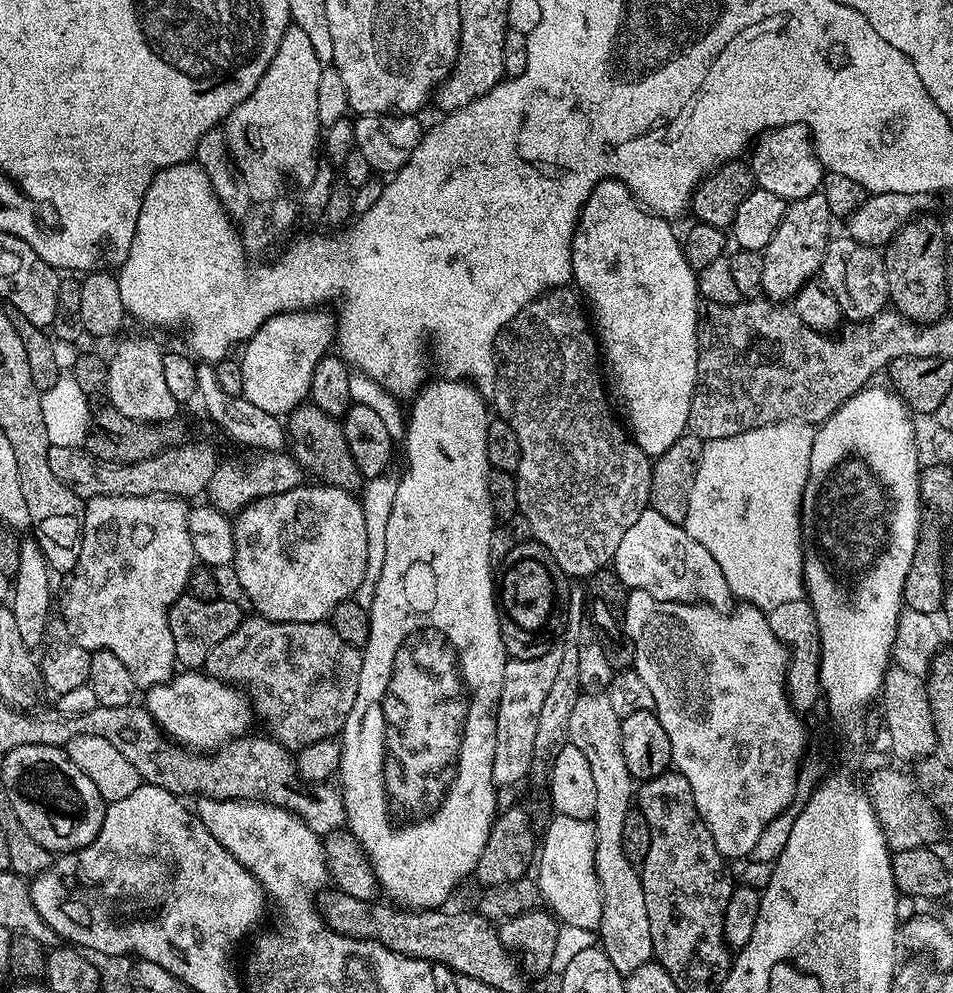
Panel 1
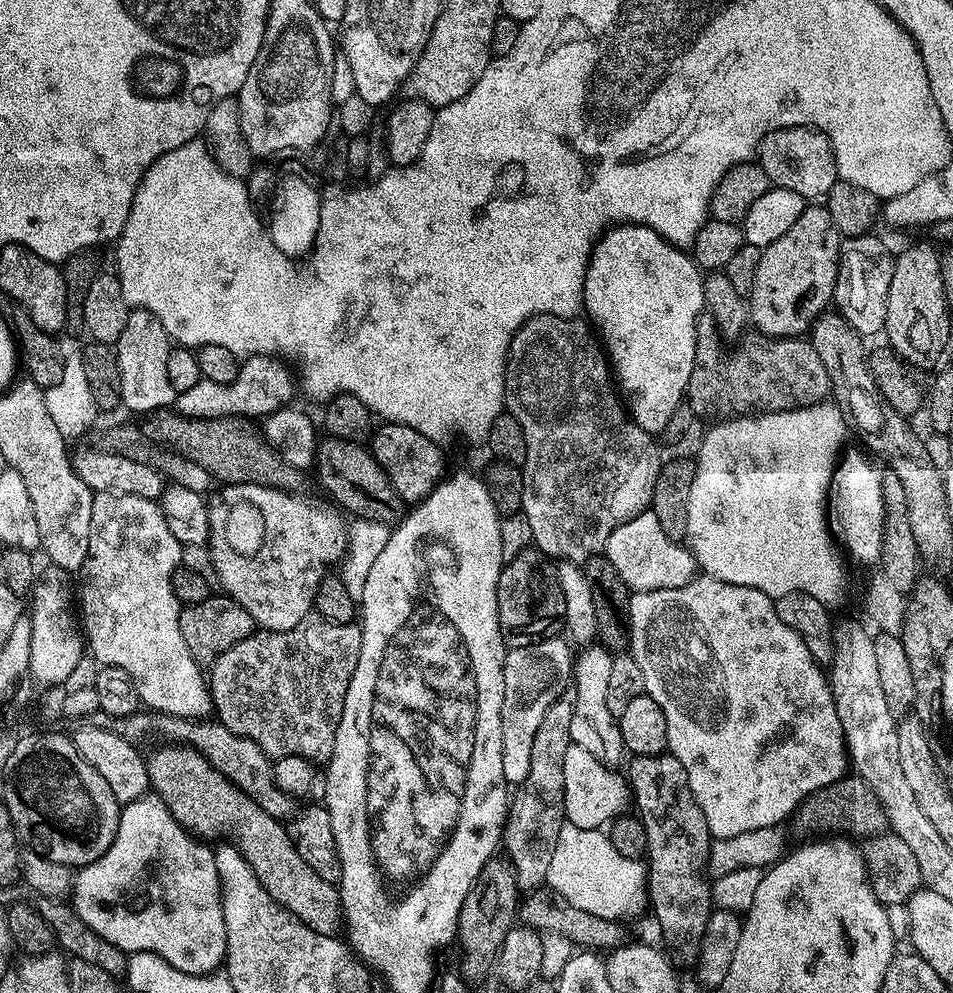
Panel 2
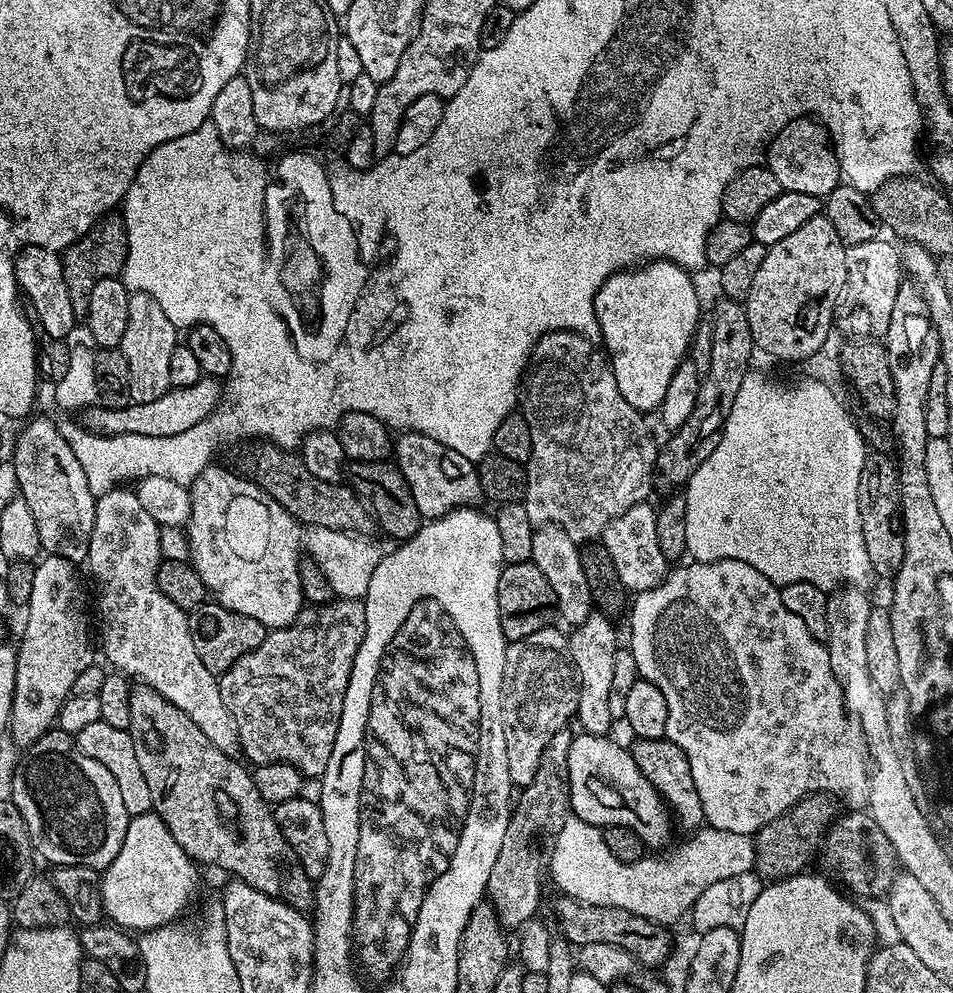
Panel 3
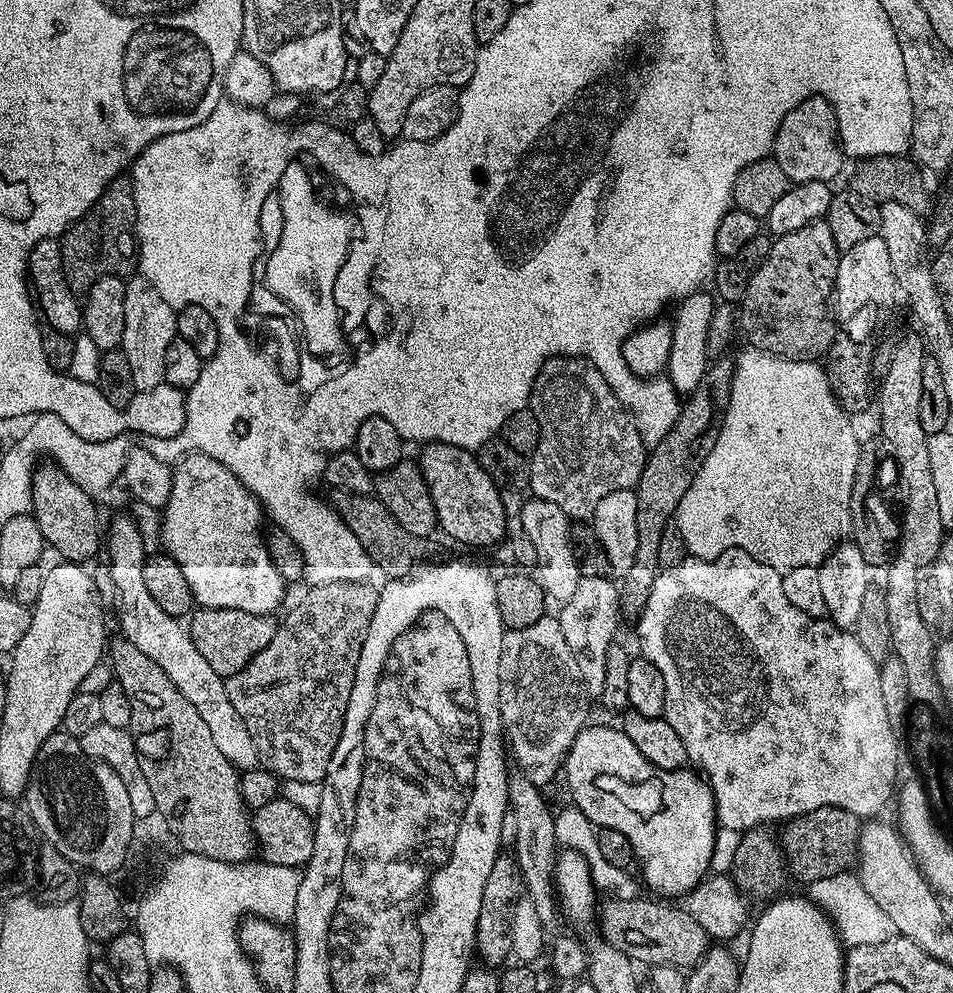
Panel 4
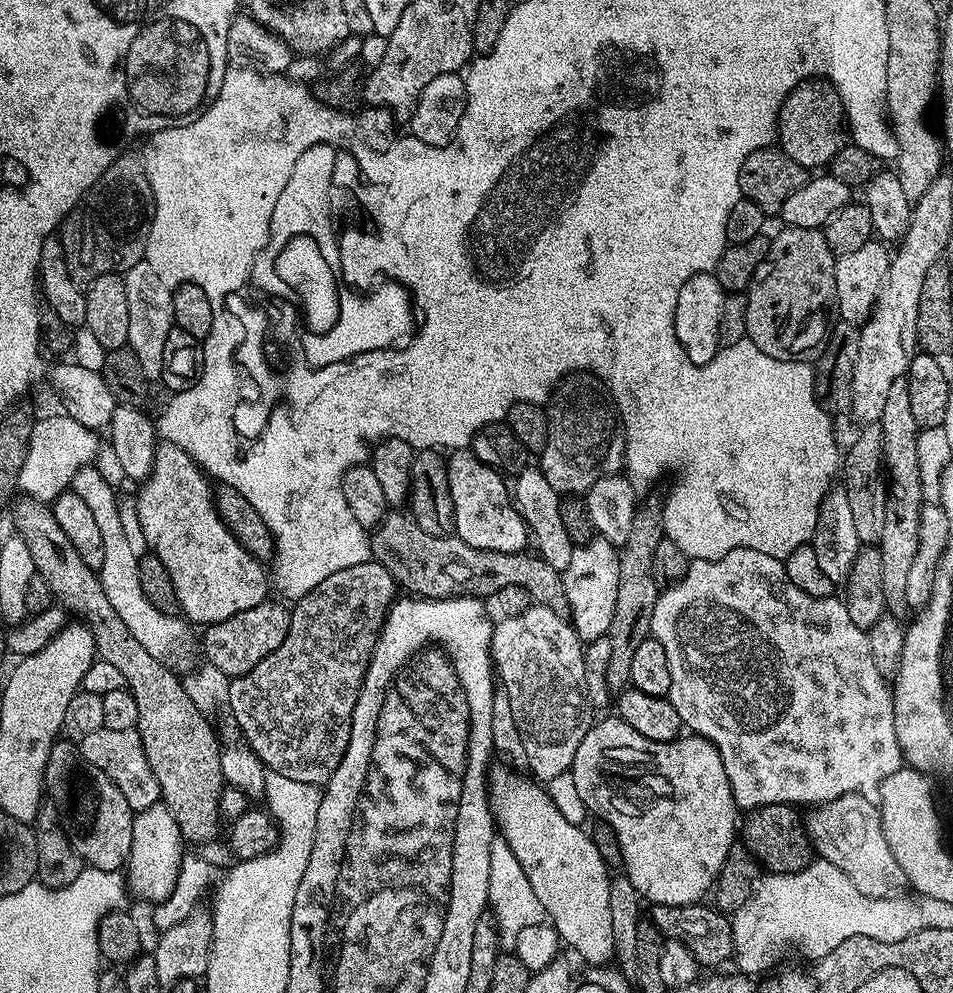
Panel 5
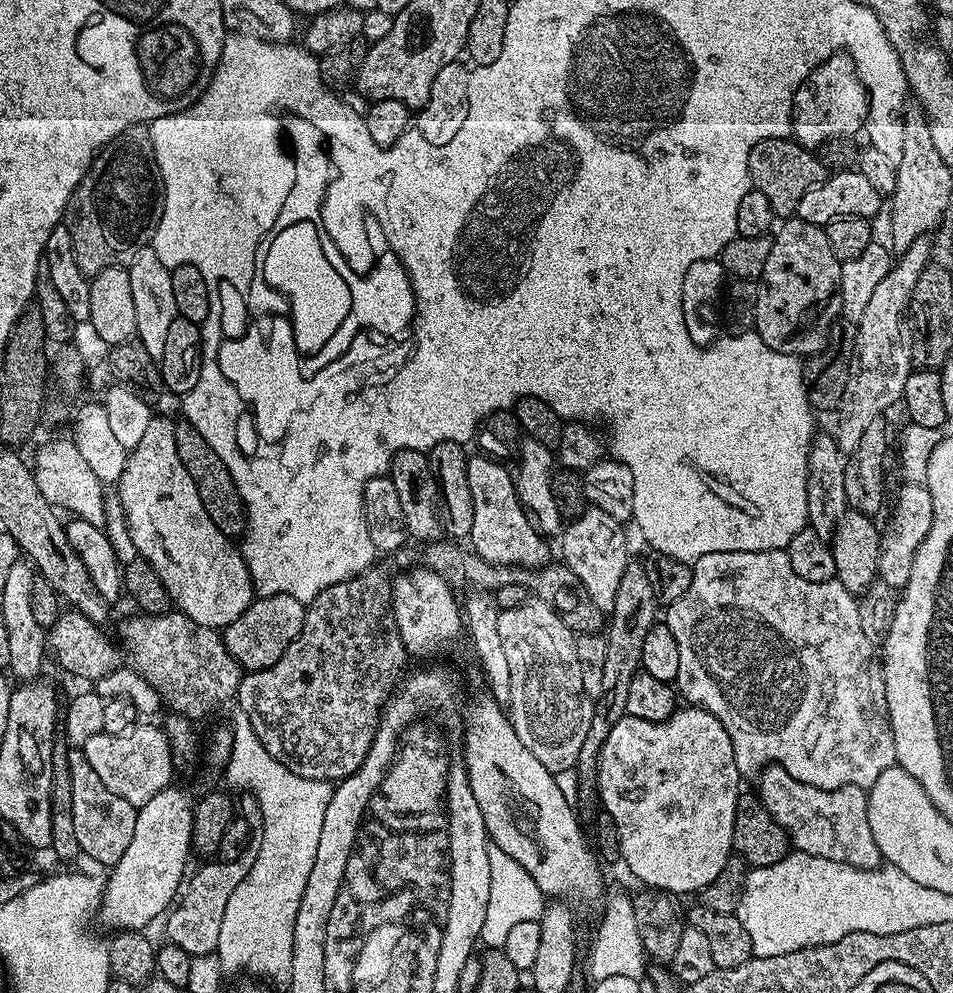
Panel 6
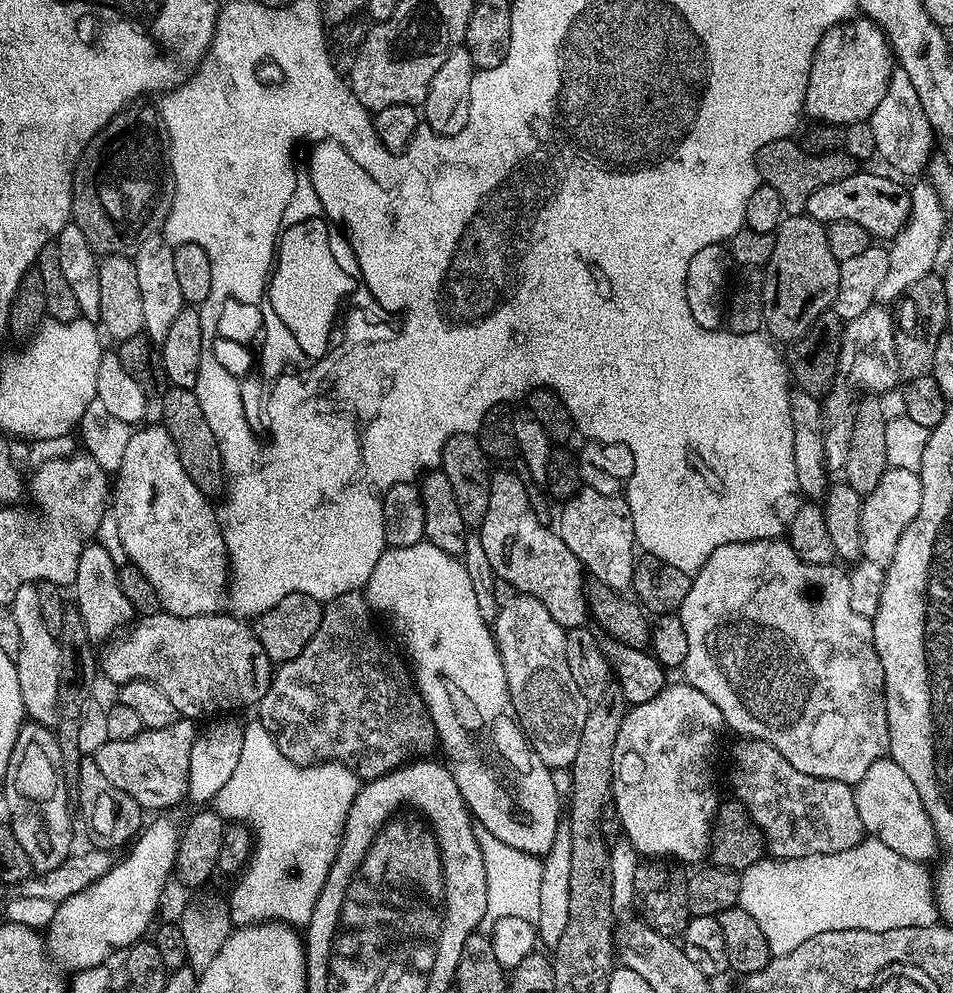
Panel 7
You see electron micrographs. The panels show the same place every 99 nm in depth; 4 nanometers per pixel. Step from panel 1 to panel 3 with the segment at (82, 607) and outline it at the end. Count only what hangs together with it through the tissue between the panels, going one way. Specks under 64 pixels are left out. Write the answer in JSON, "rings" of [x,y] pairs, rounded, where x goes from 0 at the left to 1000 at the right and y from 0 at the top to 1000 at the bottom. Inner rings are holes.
{"rings":[[[105,502],[101,505],[99,534],[94,538],[94,554],[90,565],[90,571],[97,575],[97,584],[101,587],[101,596],[105,599],[101,604],[101,612],[105,615],[105,642],[103,638],[103,645],[104,648],[105,645],[109,648],[109,661],[118,668],[116,672],[121,676],[135,683],[144,681],[142,684],[146,688],[155,689],[162,695],[166,695],[166,699],[170,699],[170,703],[174,703],[174,707],[187,711],[187,715],[191,715],[191,719],[195,719],[195,723],[199,723],[199,727],[205,727],[208,730],[208,735],[212,735],[212,739],[216,739],[216,743],[220,743],[220,747],[225,747],[225,751],[229,751],[229,755],[233,755],[238,761],[247,762],[253,756],[252,744],[250,743],[250,735],[248,734],[248,728],[243,725],[241,715],[237,715],[237,707],[233,707],[231,686],[222,680],[220,675],[216,675],[216,671],[212,671],[212,663],[208,663],[208,655],[204,655],[204,647],[199,642],[199,634],[197,633],[197,617],[192,616],[187,610],[183,610],[183,606],[178,606],[178,602],[174,602],[174,598],[170,598],[170,594],[166,594],[164,579],[170,563],[167,550],[169,530],[162,526],[162,522],[157,522],[157,517],[149,510],[149,506],[145,506],[141,502],[134,502],[134,504],[118,503]]]}

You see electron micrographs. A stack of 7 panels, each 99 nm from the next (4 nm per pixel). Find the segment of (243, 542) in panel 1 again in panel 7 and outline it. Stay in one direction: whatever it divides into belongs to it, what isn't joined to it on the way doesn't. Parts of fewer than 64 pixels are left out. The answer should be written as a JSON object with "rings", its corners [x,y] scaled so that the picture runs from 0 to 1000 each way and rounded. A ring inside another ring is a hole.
{"rings":[[[167,426],[159,427],[156,431],[151,430],[144,430],[135,438],[132,451],[128,454],[125,474],[120,479],[120,494],[115,499],[115,512],[122,518],[124,537],[128,544],[129,553],[134,559],[134,567],[145,570],[145,574],[149,574],[149,578],[153,578],[153,583],[157,586],[157,590],[162,590],[162,598],[166,598],[166,606],[168,607],[169,613],[177,616],[179,620],[199,622],[200,620],[228,619],[234,613],[231,611],[236,611],[237,593],[241,583],[239,555],[237,554],[235,539],[231,533],[231,522],[228,513],[225,511],[224,505],[219,501],[214,499],[212,493],[208,493],[208,489],[204,489],[204,485],[199,485],[199,477],[195,477],[194,471],[191,470],[191,461],[187,461],[187,453],[183,449],[183,441],[178,441],[178,437],[174,432]]]}

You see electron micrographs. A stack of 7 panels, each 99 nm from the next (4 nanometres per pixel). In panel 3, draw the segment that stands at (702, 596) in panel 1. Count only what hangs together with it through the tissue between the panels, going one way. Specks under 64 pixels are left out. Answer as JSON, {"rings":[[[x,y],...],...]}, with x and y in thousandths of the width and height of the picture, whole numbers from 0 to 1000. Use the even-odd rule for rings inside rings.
{"rings":[[[677,506],[661,510],[653,518],[648,518],[648,522],[638,527],[632,541],[636,558],[640,558],[648,574],[648,582],[653,582],[656,592],[663,598],[690,590],[703,575],[703,566],[690,550],[689,513],[682,509],[683,507]]]}

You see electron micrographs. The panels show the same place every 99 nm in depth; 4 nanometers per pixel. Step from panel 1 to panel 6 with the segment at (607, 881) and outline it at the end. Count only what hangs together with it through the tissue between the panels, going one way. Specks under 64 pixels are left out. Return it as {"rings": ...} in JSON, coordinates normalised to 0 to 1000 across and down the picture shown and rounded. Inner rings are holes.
{"rings":[[[620,510],[614,513],[597,532],[595,529],[591,533],[587,541],[588,552],[592,555],[590,564],[598,574],[602,574],[602,578],[607,578],[609,591],[616,596],[617,601],[629,612],[640,614],[644,610],[644,602],[648,602],[648,586],[653,586],[653,574],[657,574],[661,567],[659,544],[655,541],[656,529],[640,522],[640,518],[632,514]]]}

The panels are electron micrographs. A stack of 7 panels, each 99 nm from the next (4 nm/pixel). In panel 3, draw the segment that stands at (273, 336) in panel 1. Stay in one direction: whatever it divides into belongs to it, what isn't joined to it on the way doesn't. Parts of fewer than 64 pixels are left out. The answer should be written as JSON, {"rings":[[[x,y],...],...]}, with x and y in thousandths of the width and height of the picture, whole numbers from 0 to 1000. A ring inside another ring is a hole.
{"rings":[[[211,381],[204,389],[180,391],[170,401],[162,401],[162,405],[148,407],[135,406],[131,411],[98,410],[87,430],[103,439],[123,439],[124,437],[153,437],[153,441],[162,441],[170,445],[179,439],[199,433],[199,429],[208,429],[220,416],[230,409],[233,402],[233,387],[227,381]]]}

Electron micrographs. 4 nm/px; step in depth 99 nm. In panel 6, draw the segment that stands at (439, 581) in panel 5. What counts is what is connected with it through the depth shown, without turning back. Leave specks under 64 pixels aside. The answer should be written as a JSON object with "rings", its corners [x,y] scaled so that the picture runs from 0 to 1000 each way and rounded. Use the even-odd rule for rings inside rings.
{"rings":[[[463,542],[446,547],[444,567],[452,572],[454,576],[462,577],[475,589],[491,587],[496,593],[519,598],[527,590],[548,590],[553,592],[561,603],[573,606],[594,626],[594,630],[602,638],[615,636],[630,636],[636,628],[635,613],[629,612],[622,604],[617,601],[616,596],[609,591],[607,578],[598,574],[591,566],[576,566],[570,572],[540,572],[534,568],[515,568],[494,554],[486,556],[482,547],[470,542]]]}

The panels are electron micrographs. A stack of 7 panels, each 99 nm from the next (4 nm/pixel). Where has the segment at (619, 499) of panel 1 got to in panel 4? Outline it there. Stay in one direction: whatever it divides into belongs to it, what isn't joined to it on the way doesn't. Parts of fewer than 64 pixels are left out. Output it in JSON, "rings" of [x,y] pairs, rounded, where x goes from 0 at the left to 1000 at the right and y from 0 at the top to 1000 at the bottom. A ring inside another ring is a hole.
{"rings":[[[580,359],[578,363],[571,366],[571,370],[568,371],[565,381],[560,385],[558,400],[554,402],[554,411],[562,419],[562,424],[567,430],[565,449],[558,454],[554,469],[554,491],[561,503],[581,506],[581,510],[586,510],[601,525],[613,526],[620,521],[621,515],[627,510],[627,506],[632,506],[632,502],[636,502],[636,497],[644,497],[644,493],[666,492],[676,472],[678,444],[665,429],[665,425],[662,419],[659,418],[658,413],[652,409],[651,402],[644,397],[644,393],[640,393],[636,381],[632,381],[632,377],[621,366],[617,363],[612,363],[610,359]]]}

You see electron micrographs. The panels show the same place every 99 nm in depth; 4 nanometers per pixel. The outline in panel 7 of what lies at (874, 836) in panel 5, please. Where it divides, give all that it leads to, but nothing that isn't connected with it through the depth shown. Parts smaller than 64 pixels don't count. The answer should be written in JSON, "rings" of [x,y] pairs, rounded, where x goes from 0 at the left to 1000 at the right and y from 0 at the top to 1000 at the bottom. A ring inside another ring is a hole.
{"rings":[[[781,743],[768,753],[768,765],[772,770],[768,773],[768,802],[778,806],[791,824],[793,831],[800,836],[805,857],[816,866],[832,866],[843,862],[858,860],[879,860],[884,856],[892,856],[908,845],[905,824],[900,824],[900,812],[896,812],[896,794],[893,790],[885,790],[878,785],[854,783],[850,779],[842,779],[842,775],[833,775],[825,763],[812,751],[803,745]]]}

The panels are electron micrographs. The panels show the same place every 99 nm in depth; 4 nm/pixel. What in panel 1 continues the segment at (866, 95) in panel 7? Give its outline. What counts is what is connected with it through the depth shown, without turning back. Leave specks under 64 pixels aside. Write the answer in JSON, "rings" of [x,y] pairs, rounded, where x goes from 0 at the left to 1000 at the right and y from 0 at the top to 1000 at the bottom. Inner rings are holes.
{"rings":[[[826,125],[820,129],[807,129],[792,142],[788,153],[787,168],[792,188],[808,191],[808,195],[816,195],[816,199],[828,203],[861,192],[867,170],[865,162],[858,159],[848,126]]]}

